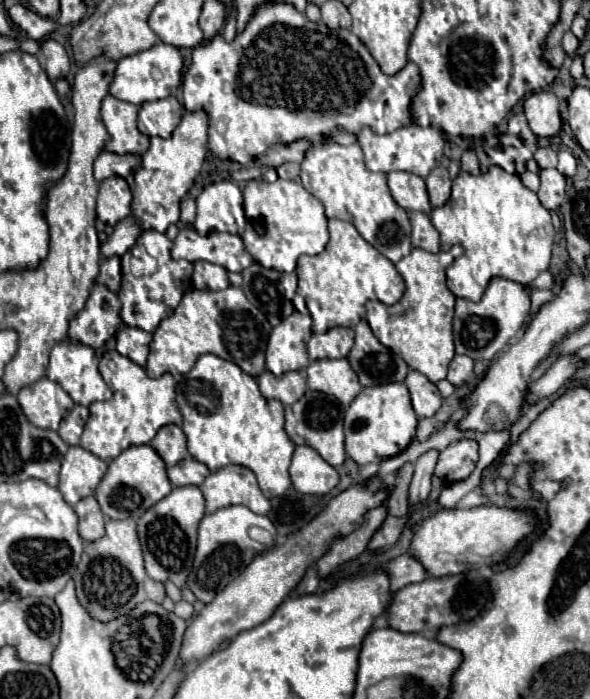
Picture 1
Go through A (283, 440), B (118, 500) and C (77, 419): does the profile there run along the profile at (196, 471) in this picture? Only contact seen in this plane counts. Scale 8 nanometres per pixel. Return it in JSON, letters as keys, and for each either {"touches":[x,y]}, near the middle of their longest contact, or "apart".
{"A":{"touches":[200,462]},"B":{"touches":[168,477]},"C":"apart"}

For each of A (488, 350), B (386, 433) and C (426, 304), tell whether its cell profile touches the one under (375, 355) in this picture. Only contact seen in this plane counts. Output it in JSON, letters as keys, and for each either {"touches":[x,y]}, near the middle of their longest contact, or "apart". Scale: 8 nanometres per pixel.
{"A":"apart","B":{"touches":[383,383]},"C":{"touches":[386,346]}}

